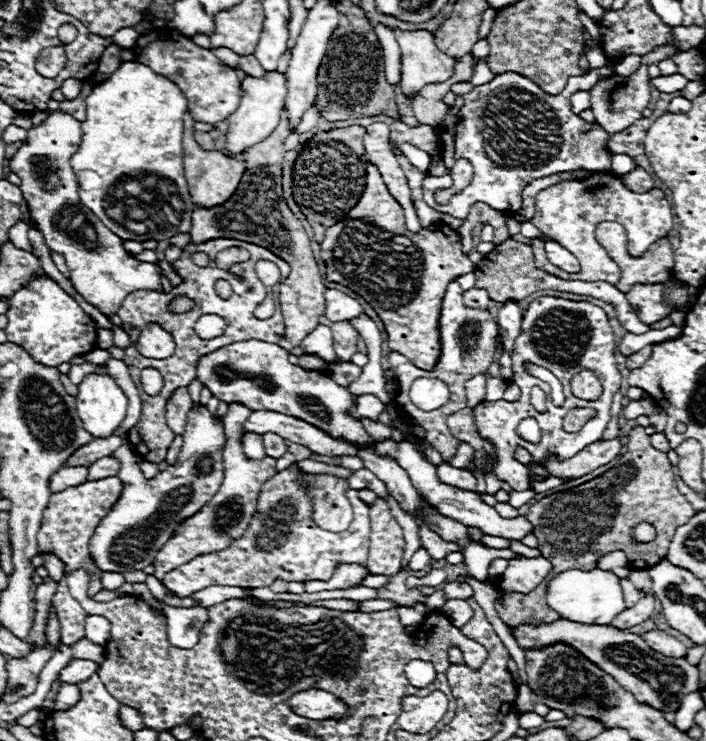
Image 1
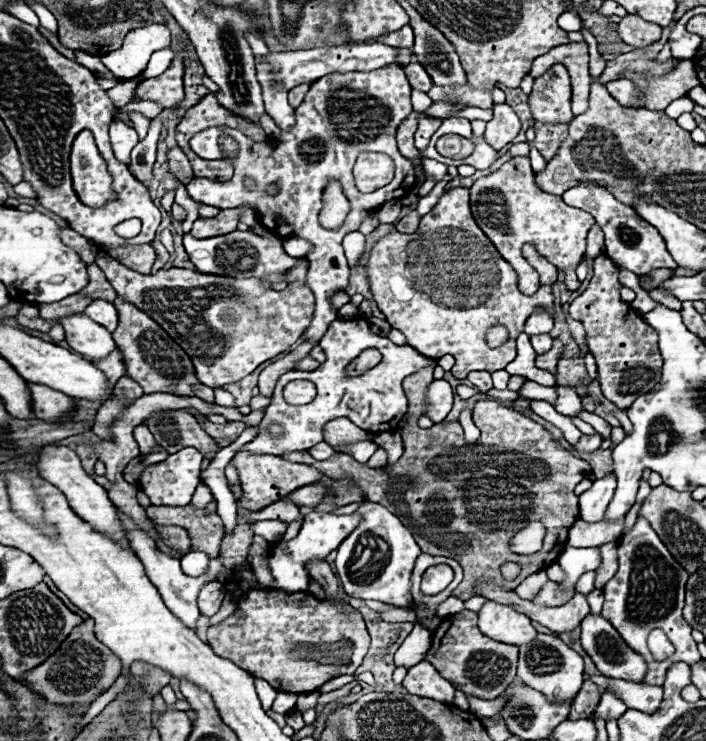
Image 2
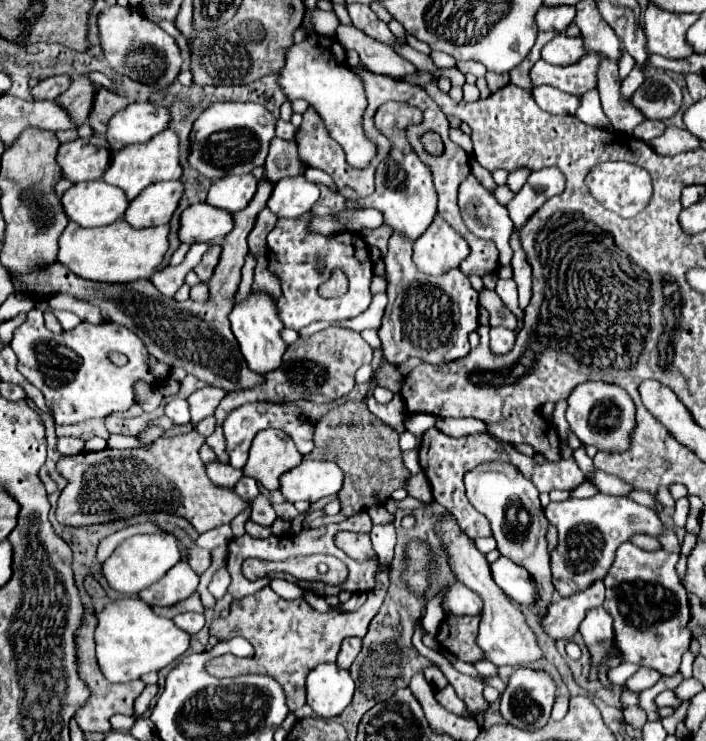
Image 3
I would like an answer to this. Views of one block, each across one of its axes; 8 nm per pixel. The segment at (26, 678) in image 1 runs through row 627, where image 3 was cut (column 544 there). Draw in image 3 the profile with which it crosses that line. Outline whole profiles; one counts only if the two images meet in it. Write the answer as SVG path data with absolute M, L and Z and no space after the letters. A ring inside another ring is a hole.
M558 34L552 42L546 44L546 48L542 48L542 58L554 66L570 66L580 62L584 56L588 54L588 50L584 48L584 38L582 36L566 36L566 34Z

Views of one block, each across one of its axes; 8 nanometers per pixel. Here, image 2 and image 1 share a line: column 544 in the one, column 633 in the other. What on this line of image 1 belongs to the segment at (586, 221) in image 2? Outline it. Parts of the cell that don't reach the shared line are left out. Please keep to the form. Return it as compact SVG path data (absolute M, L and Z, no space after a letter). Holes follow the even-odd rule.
M612 172L592 174L590 178L582 182L562 182L562 184L542 190L536 196L536 214L530 222L536 228L540 228L544 234L548 234L550 238L560 242L564 248L568 248L568 252L572 252L580 260L580 272L566 274L564 270L550 264L548 260L544 260L544 242L532 240L532 252L534 252L536 266L562 280L582 280L582 282L604 280L610 284L618 284L620 280L618 264L606 254L606 250L594 238L594 228L604 220L614 220L626 228L630 256L634 258L642 256L650 244L664 238L674 226L672 206L668 204L662 190L650 190L644 194L630 192Z

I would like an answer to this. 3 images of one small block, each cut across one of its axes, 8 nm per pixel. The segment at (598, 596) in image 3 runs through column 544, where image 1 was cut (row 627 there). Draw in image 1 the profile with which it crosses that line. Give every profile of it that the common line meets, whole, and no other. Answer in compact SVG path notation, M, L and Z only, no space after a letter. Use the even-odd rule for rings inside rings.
M654 596L642 598L638 604L634 604L632 608L626 608L624 612L620 612L614 620L612 626L618 630L628 630L632 626L638 626L642 622L646 622L648 618L652 618L654 612Z

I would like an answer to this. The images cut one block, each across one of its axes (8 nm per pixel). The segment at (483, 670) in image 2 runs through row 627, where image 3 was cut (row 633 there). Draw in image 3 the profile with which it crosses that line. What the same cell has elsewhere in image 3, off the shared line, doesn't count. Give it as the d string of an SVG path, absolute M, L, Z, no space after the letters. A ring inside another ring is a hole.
M462 616L452 620L442 622L440 632L438 632L438 642L444 646L450 654L458 656L464 662L476 662L484 656L480 656L480 648L476 648L476 634L478 634L478 622L480 616Z

